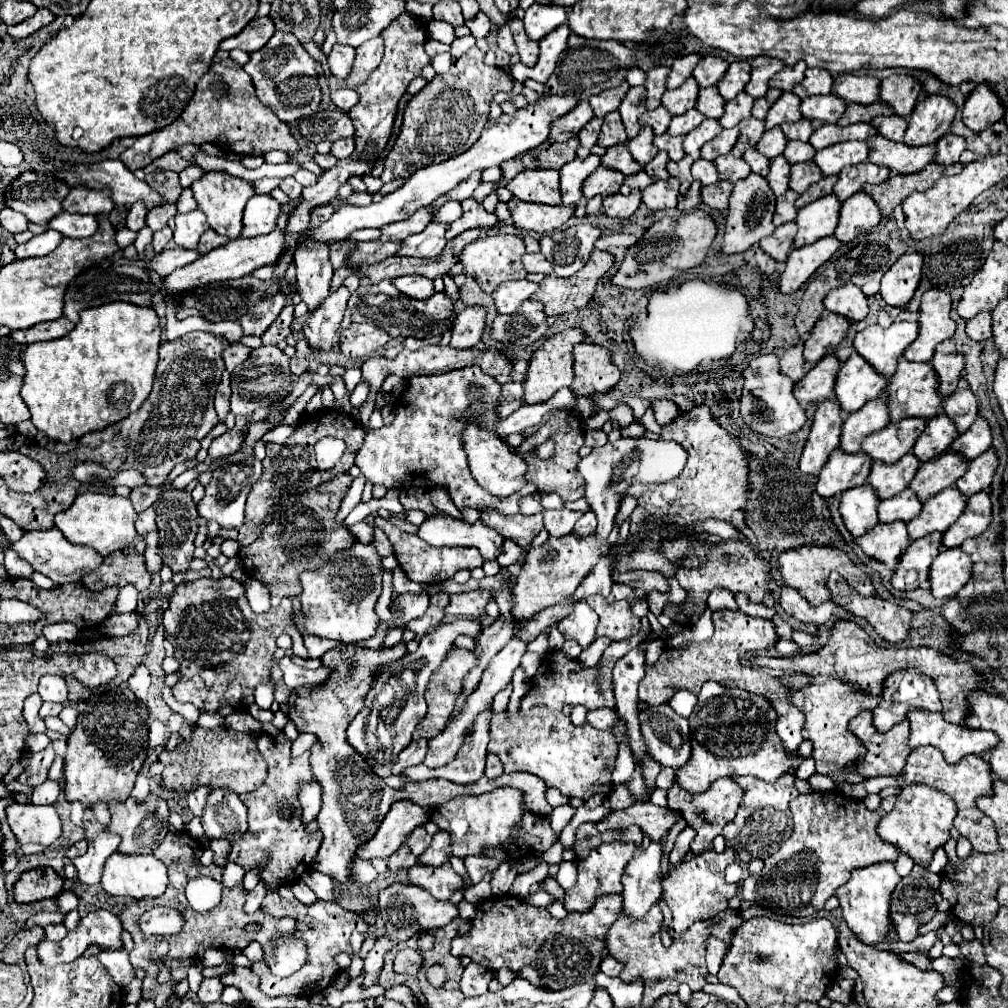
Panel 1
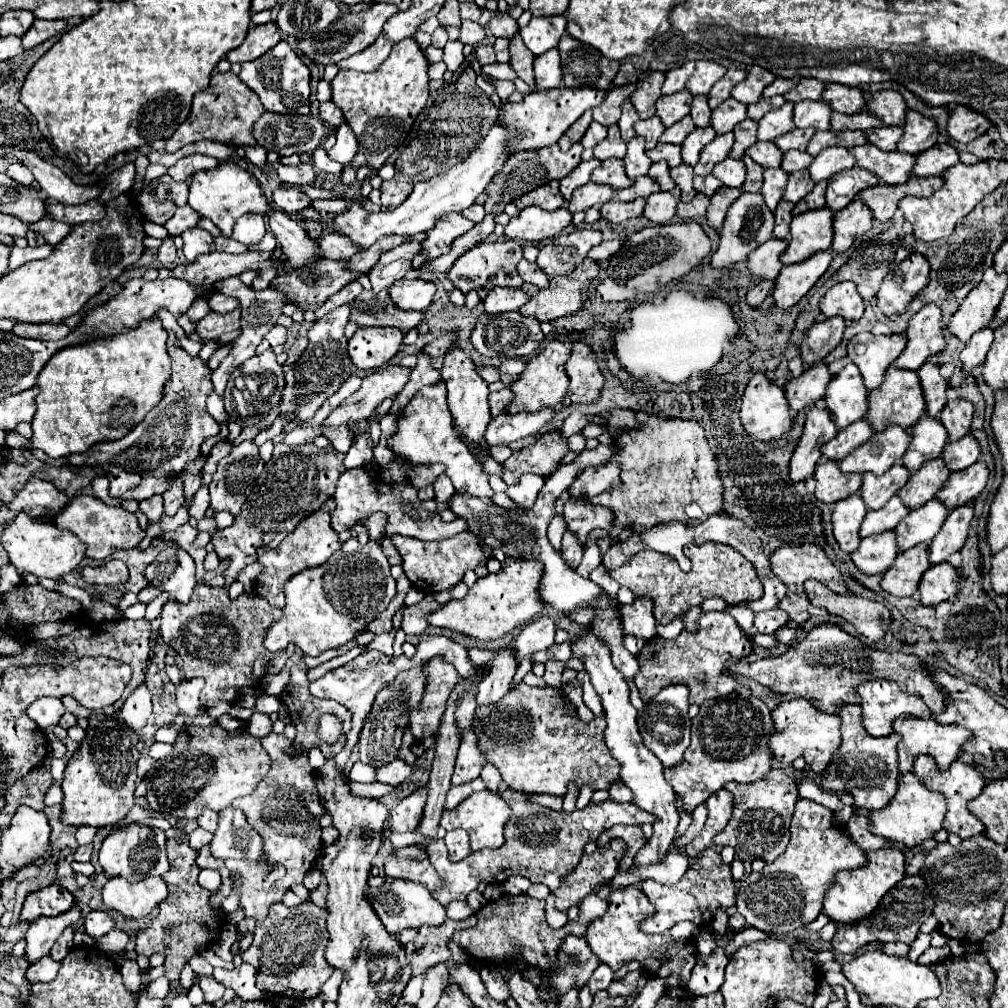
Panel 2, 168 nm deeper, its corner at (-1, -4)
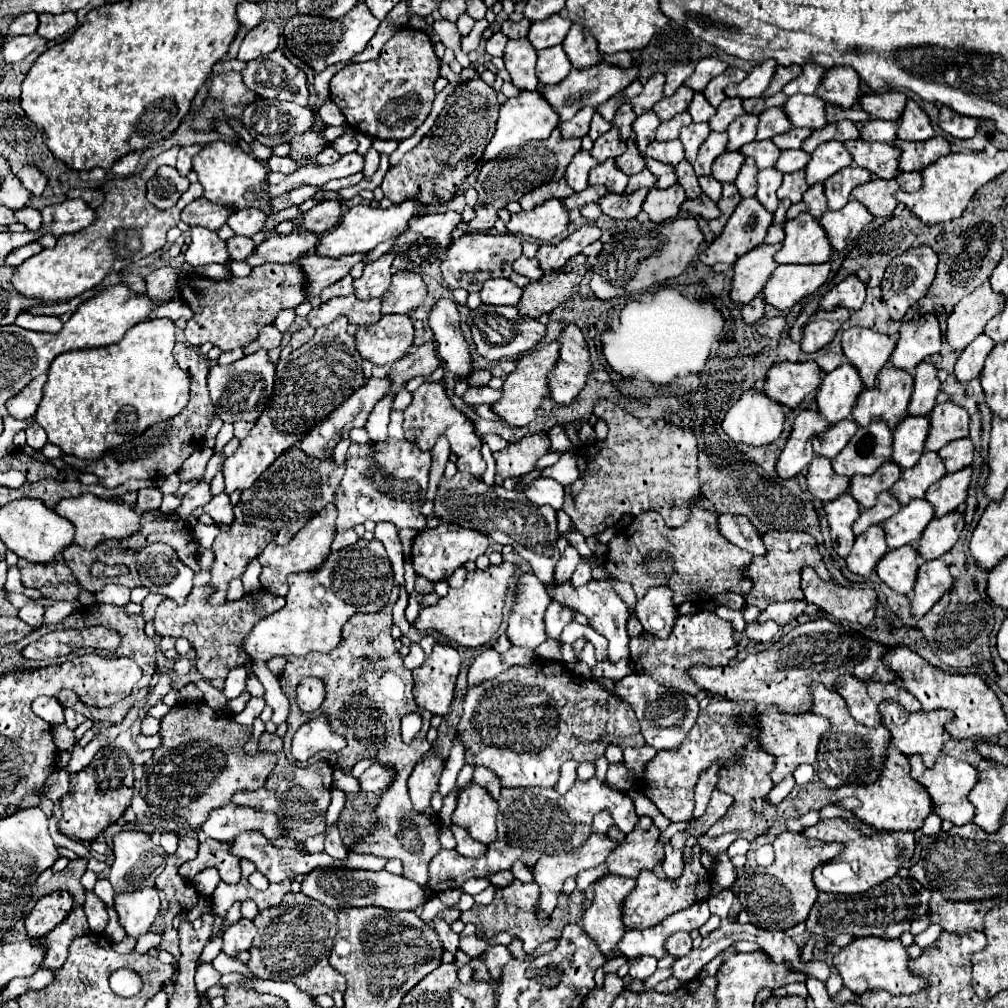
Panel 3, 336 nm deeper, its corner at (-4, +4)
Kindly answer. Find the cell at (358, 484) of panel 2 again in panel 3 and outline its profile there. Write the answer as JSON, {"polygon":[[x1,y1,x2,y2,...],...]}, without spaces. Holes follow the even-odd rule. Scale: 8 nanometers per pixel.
{"polygon":[[394,440,388,442,370,442,370,444,350,444,346,454,346,474,340,482,340,488,334,498,334,506,338,508,336,518,336,530,348,530,356,524,364,524,366,520,372,522,392,522,396,528,414,528,424,530,426,528,426,516,422,514,424,498,426,498,426,486,428,486,428,470,430,470,430,452,422,452,416,444,406,440]]}

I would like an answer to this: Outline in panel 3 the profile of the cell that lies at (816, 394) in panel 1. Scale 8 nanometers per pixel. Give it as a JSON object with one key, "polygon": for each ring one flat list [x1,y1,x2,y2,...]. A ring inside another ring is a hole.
{"polygon":[[816,360,800,362,776,362,766,374,764,392,776,402,796,408,806,396,818,390,822,382,822,370]]}

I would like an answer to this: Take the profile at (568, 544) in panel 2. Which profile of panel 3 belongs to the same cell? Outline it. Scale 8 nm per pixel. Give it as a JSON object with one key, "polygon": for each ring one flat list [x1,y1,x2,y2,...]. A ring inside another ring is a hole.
{"polygon":[[566,546,562,558,560,558,558,566,556,566,556,576,554,576,556,582,564,582,564,580,568,580,568,578,572,576,572,572,576,570,578,562,580,562,580,554,578,554,578,550,576,550,574,546]]}

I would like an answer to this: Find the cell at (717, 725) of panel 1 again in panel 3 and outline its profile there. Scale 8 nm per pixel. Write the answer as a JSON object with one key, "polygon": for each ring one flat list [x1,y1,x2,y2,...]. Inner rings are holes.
{"polygon":[[710,698,710,704,706,710,700,710,698,720,694,728,688,732,684,738,682,746,676,750,662,750,658,752,648,764,646,764,646,774,642,782,642,792,658,806,658,810,672,822,682,822,682,820,692,820,692,810,694,810,694,786,704,770,712,766,712,762,718,762,720,766,726,762,734,762,740,752,746,750,746,742,754,740,754,732,758,730,758,712,754,702,724,702,722,698]]}

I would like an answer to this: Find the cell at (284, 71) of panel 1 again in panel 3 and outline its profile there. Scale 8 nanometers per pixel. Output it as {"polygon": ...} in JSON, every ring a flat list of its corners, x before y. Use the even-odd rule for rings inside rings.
{"polygon":[[280,48,250,60,242,70,242,78,260,98,278,98,308,106,306,74,294,66]]}

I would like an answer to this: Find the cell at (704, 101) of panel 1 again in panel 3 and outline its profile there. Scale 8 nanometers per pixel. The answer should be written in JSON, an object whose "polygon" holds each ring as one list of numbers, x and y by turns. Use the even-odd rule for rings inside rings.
{"polygon":[[696,92,694,94,694,100,692,100,690,108,688,108,688,112,690,112,690,116,692,116,694,122,708,122,708,118,714,114,714,110,716,108,712,108,708,104,708,100,704,98,702,92]]}

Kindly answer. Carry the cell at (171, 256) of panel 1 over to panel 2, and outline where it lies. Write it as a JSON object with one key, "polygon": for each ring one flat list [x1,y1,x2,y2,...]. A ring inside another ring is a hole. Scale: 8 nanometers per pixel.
{"polygon":[[213,252,203,254,193,262,193,266,177,266,173,276,195,284,203,292,213,290,213,284,219,278,239,276,245,270,259,270,259,266,269,260,273,252,243,252,243,254,227,254,227,252]]}

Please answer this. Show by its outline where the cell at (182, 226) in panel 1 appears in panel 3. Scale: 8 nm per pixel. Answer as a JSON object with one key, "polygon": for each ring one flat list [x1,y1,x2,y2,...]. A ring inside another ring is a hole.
{"polygon":[[192,226,190,236,192,236,192,242,190,242,188,250,184,252,184,258,194,268,206,266,212,262,226,264,230,260,226,244,224,244,224,240,218,238,216,232,204,230,202,226]]}

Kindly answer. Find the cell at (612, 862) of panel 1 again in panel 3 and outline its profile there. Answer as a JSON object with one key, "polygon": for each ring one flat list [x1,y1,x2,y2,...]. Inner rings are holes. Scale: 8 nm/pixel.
{"polygon":[[590,834,590,838,586,840,584,846,572,850,572,852,566,852,566,854,556,854,556,856,544,856,536,862,536,868,534,868,534,880,536,884,540,886,542,890,542,896,540,896,540,912,542,914,550,914,554,908,556,908,556,902,558,902,558,896,562,892,562,884,566,882,566,878,574,878,578,876,582,870,590,870,590,868,596,868,600,864,606,862,608,854,616,848,616,840,610,838,608,834]]}

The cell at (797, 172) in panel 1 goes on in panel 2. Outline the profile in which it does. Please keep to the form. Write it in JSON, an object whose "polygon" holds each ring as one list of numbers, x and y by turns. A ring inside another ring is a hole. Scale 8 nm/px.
{"polygon":[[807,170,791,172,789,174,789,182,785,186,785,192,783,192,783,200,797,204,799,200,803,200,813,190,813,186,815,186,815,182,811,180]]}

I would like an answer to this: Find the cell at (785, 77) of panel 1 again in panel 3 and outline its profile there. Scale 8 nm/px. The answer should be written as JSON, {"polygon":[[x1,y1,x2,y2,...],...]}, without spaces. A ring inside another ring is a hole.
{"polygon":[[778,66,776,72,774,72,774,76,772,76,772,82,770,82,770,86,768,86,768,90,764,94,772,96,772,94,780,92,794,78,796,78,796,70,792,66]]}

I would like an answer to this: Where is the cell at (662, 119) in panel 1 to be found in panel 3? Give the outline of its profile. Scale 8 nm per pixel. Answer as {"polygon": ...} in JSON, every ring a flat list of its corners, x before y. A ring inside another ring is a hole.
{"polygon":[[650,110,642,116,636,118,636,122,632,124,634,126,634,132,636,132,636,144,638,144,638,150,644,154,646,152,646,146,656,138,656,128,660,126,660,118]]}

